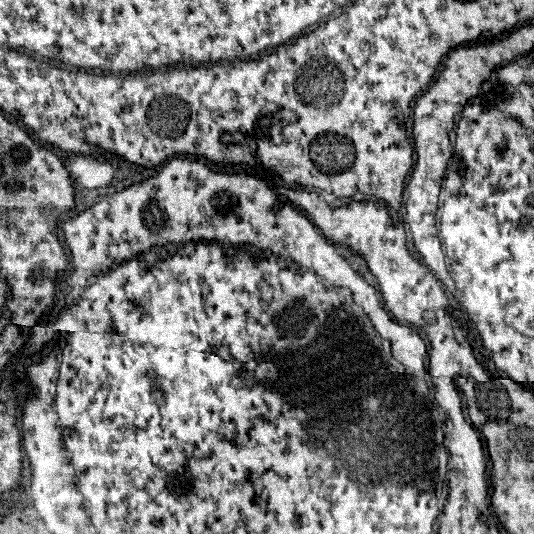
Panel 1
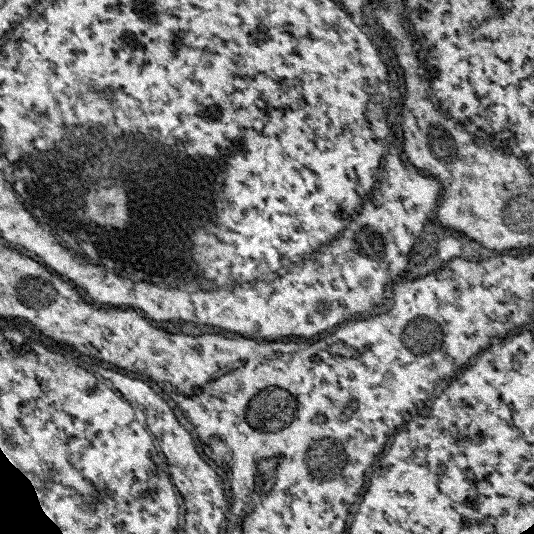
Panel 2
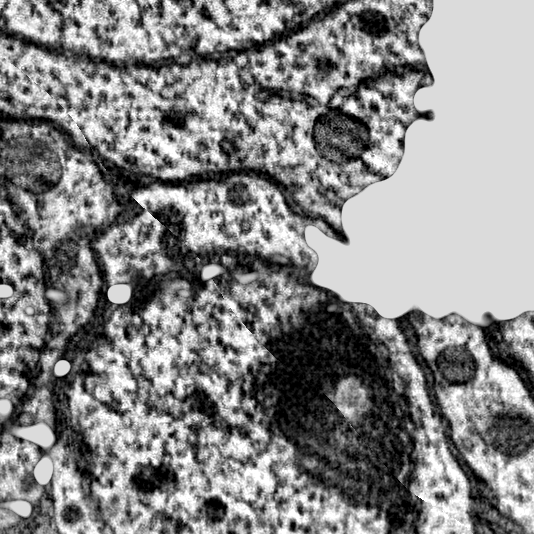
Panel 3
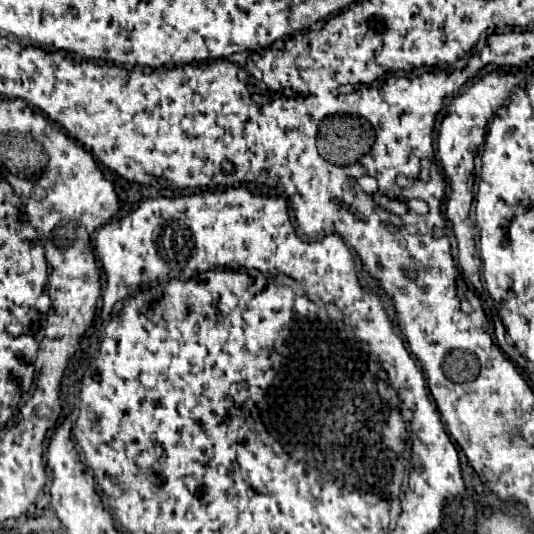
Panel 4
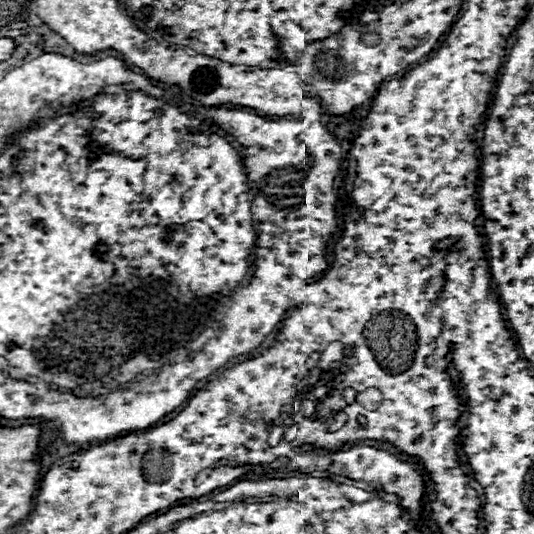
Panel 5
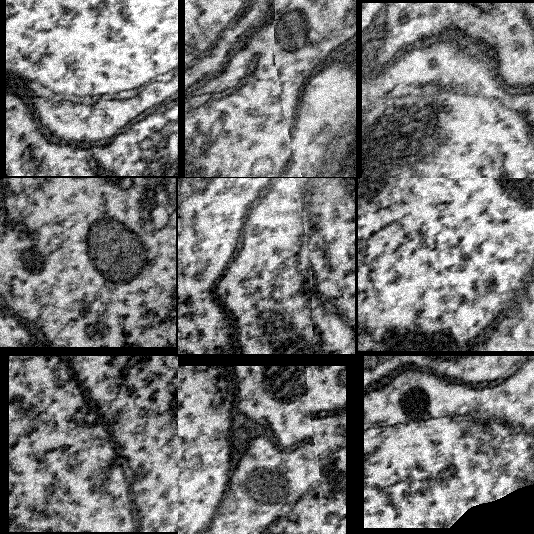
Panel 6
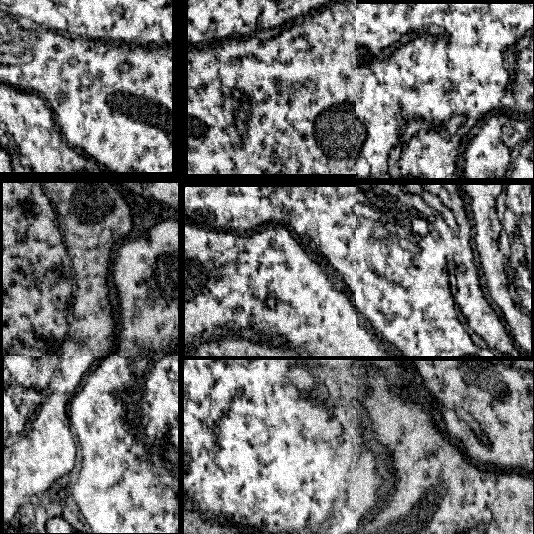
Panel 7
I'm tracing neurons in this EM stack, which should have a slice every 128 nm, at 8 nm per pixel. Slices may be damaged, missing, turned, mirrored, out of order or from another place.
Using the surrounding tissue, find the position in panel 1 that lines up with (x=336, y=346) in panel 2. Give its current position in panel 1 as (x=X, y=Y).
(x=245, y=162)

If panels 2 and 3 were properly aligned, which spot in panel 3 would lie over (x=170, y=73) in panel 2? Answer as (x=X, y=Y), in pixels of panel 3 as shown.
(x=240, y=488)

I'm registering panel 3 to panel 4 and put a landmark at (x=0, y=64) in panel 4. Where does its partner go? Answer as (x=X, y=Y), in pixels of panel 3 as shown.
(x=7, y=71)

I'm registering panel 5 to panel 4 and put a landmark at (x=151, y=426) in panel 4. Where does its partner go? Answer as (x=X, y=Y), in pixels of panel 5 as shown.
(x=118, y=150)

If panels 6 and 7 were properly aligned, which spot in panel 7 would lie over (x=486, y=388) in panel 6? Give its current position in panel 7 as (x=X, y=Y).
(x=65, y=414)

